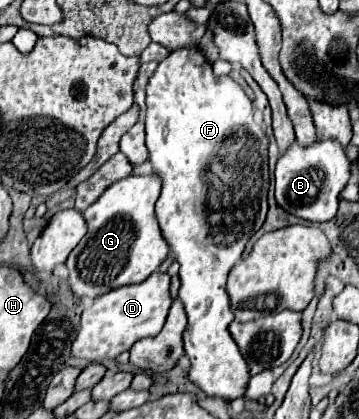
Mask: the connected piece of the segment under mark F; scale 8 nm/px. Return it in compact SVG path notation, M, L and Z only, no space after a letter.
M180 48L176 52L170 52L168 58L164 58L158 64L158 68L156 68L156 72L150 78L150 84L146 88L146 94L148 94L148 98L146 98L146 104L148 104L148 110L146 110L146 148L148 148L148 160L152 162L154 174L158 174L162 178L162 194L160 194L160 198L156 202L156 216L158 216L158 222L160 222L160 230L162 230L166 242L170 244L170 250L174 252L176 262L180 264L180 282L182 282L182 286L178 290L178 300L184 304L184 310L188 314L188 326L184 330L184 350L186 350L186 356L192 362L190 380L196 382L208 396L218 396L218 398L224 398L224 400L236 400L236 398L244 396L250 374L248 374L248 364L246 364L244 356L240 354L240 348L238 348L238 344L234 342L234 338L232 338L232 334L228 330L230 322L234 320L234 314L230 310L230 298L228 298L228 292L226 292L226 280L228 280L228 272L232 270L232 266L240 260L246 242L250 240L250 236L254 232L260 230L260 226L266 220L266 212L268 212L266 196L268 196L268 182L270 182L268 180L268 138L262 132L262 128L254 122L252 106L250 106L250 100L244 94L244 90L230 76L214 76L210 66L212 64L204 58L204 54L198 48Z

